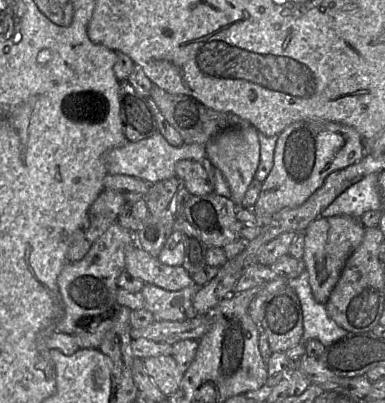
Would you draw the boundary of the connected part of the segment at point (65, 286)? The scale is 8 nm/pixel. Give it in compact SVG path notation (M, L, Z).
M115 221L81 260L64 265L57 277L62 315L55 326L56 331L73 335L80 322L101 316L114 307L121 307L116 304L117 278L125 270L125 251L133 243L134 234Z

